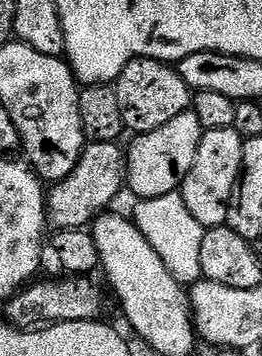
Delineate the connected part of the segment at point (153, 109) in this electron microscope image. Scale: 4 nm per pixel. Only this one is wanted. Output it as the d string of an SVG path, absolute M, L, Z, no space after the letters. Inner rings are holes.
M134 59L118 74L113 84L120 101L120 117L124 117L126 131L135 136L152 133L160 125L168 125L172 117L191 110L192 92L178 76L177 70L169 62L160 59Z

